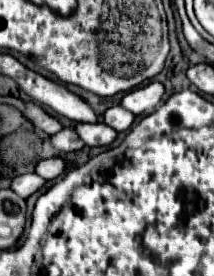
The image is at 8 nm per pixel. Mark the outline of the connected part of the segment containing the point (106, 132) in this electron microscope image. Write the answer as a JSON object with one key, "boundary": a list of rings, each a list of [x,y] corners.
{"boundary":[[[96,122],[96,124],[78,124],[76,132],[86,142],[86,146],[108,146],[118,136],[118,132],[114,128],[102,124],[102,122]]]}

